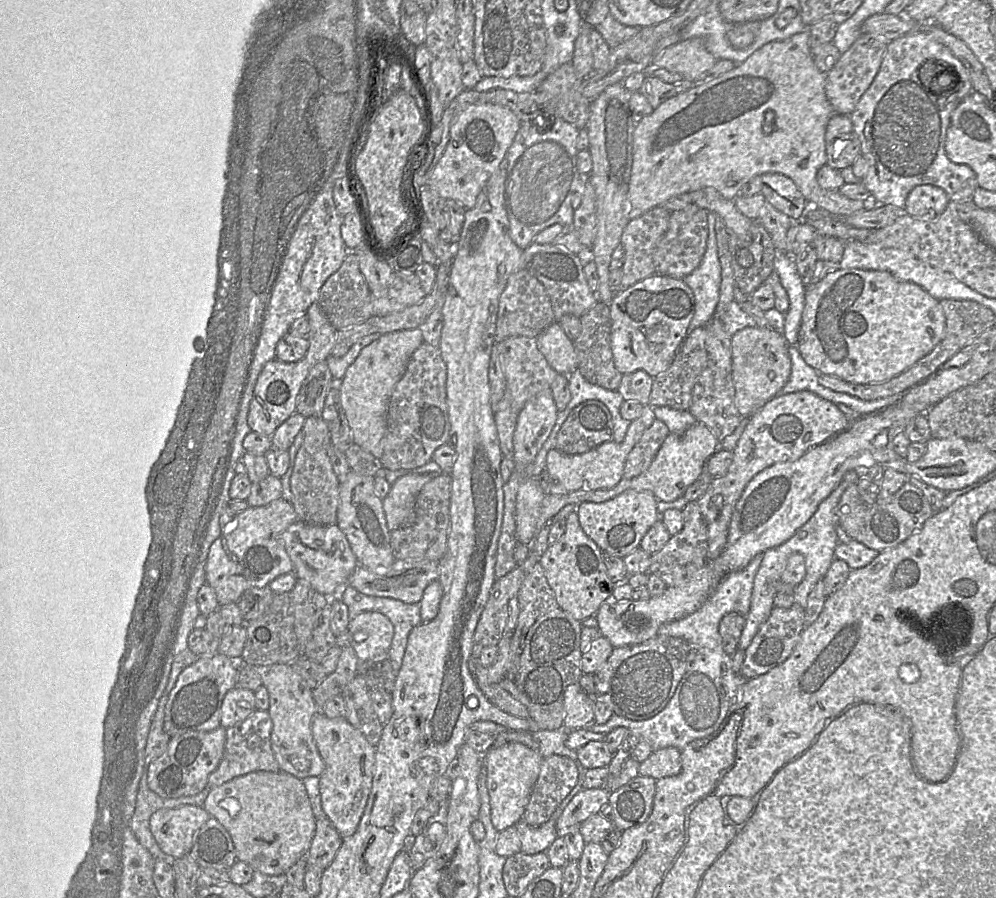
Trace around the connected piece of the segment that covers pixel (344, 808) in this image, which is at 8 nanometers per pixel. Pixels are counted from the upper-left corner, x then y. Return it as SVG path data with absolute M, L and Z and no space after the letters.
M321 711L313 718L312 734L325 763L325 770L319 777L322 808L340 836L345 839L355 833L364 813L372 788L376 747L346 717L329 718Z

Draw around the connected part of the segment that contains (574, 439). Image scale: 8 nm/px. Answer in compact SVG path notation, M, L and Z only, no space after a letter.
M587 400L569 413L556 436L555 448L565 454L583 454L614 438L613 420L607 406Z

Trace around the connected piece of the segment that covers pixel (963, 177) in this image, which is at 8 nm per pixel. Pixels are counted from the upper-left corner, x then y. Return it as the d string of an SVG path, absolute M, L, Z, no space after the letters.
M916 32L888 42L877 75L850 114L853 132L860 141L860 154L867 163L866 173L859 182L865 185L878 205L903 208L909 192L923 184L940 187L951 201L972 199L978 186L976 175L969 166L948 159L945 140L954 110L973 91L963 64L932 36Z

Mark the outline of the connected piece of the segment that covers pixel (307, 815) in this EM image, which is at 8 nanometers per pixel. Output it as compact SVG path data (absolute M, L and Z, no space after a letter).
M283 771L250 772L213 787L204 801L203 808L229 833L237 861L242 861L254 871L269 876L286 874L299 859L305 858L316 829L317 820L302 780Z

